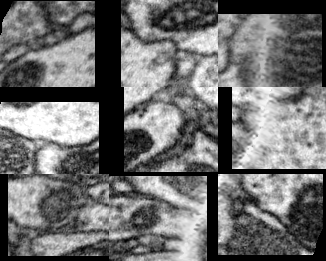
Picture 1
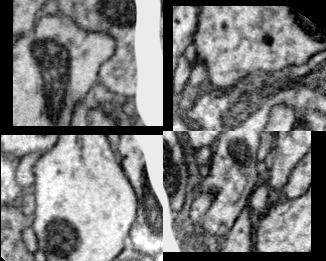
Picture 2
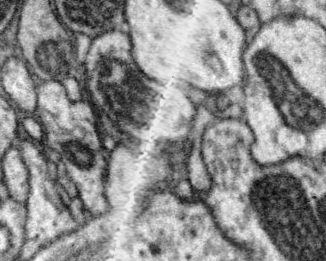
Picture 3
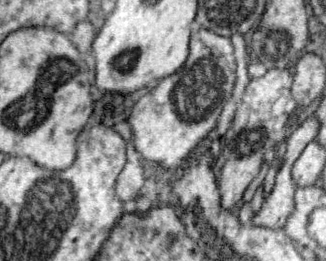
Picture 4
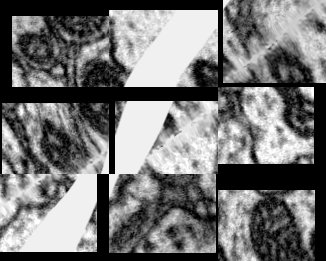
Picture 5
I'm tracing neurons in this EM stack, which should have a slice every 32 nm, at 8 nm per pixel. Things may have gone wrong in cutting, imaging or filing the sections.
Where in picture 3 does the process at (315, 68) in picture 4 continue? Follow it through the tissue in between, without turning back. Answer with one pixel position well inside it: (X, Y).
(18, 83)

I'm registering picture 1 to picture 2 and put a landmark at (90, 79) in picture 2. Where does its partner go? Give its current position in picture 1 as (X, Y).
(196, 51)

